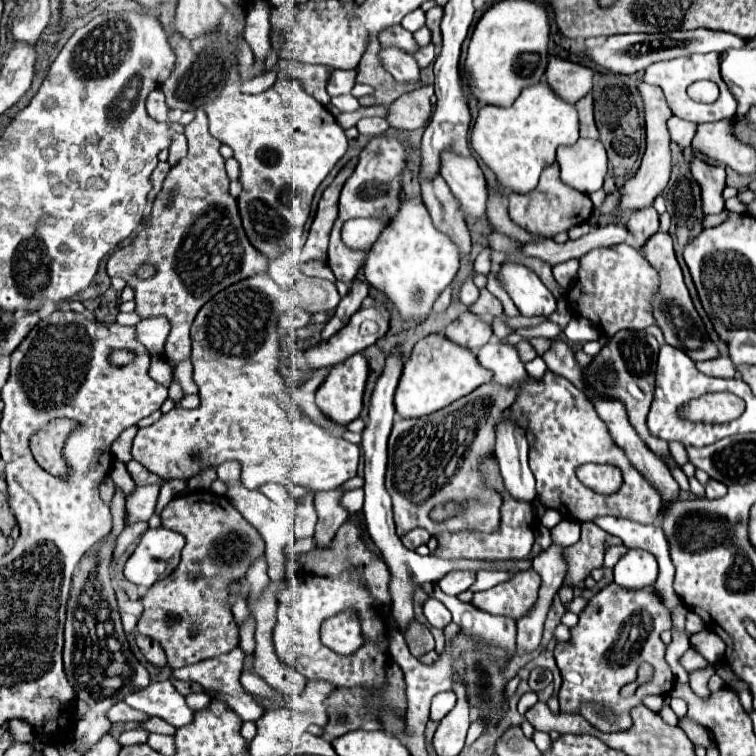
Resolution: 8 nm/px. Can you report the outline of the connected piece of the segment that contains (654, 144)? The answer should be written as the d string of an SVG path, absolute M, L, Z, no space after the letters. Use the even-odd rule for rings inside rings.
M639 83L637 85L639 93L641 93L641 99L643 99L643 109L645 109L645 135L647 135L647 149L643 153L643 159L641 159L641 167L639 171L635 173L633 179L629 179L619 191L621 191L621 201L617 205L617 211L615 215L617 217L623 217L625 213L629 211L637 211L637 209L645 209L649 205L653 205L655 197L665 189L667 181L669 181L669 175L671 175L671 137L669 137L669 129L667 129L667 119L673 115L669 109L667 109L667 103L661 95L661 89L659 87L653 87L653 85L647 85L647 83Z

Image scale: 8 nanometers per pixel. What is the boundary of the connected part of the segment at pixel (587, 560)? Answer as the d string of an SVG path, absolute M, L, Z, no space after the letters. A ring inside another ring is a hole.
M581 523L581 539L565 549L565 563L569 565L563 583L575 587L585 581L595 567L603 567L603 555L611 545L621 545L621 539L593 524Z

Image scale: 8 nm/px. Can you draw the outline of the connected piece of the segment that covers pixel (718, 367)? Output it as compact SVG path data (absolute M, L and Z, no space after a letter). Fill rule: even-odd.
M717 357L711 361L711 365L715 365L715 367L711 367L711 369L715 369L713 377L725 377L725 379L735 377L735 365L731 363L729 357Z

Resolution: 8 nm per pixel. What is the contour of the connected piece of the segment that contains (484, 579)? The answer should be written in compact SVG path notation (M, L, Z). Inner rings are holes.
M479 571L477 573L477 579L475 583L469 587L473 593L477 591L485 591L485 589L491 589L493 585L501 583L501 581L507 581L513 573L505 573L505 571Z

